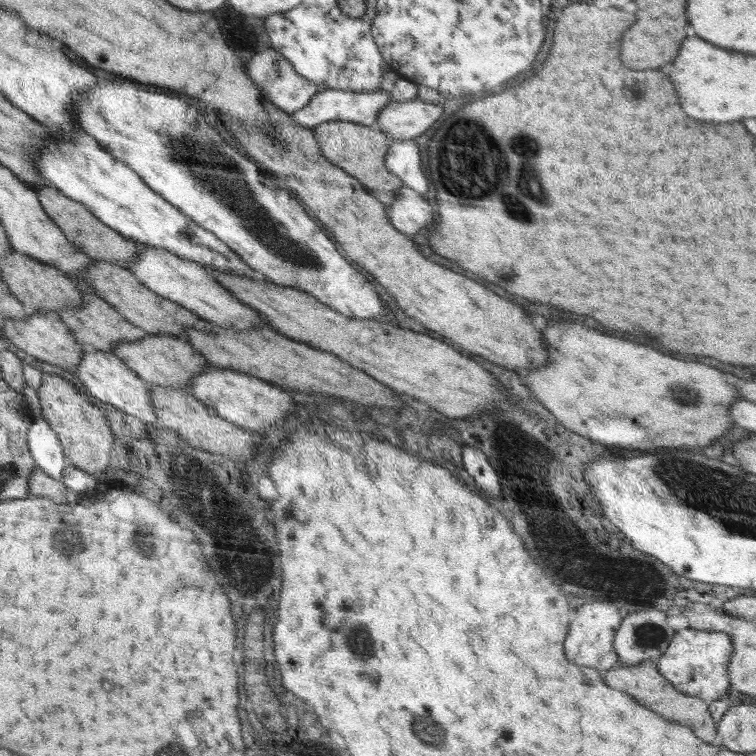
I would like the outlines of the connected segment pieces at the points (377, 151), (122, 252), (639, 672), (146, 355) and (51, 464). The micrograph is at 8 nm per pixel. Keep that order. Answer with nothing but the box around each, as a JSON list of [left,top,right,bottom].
[[312,121,404,206],[35,184,136,268],[603,660,717,743],[111,334,210,390],[27,416,72,479]]

